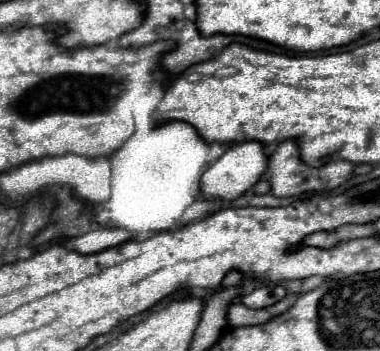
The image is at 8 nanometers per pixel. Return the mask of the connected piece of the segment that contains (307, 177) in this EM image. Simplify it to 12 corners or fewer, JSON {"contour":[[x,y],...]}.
{"contour":[[297,141],[269,155],[265,179],[275,197],[329,191],[353,175],[349,161],[309,167]]}

